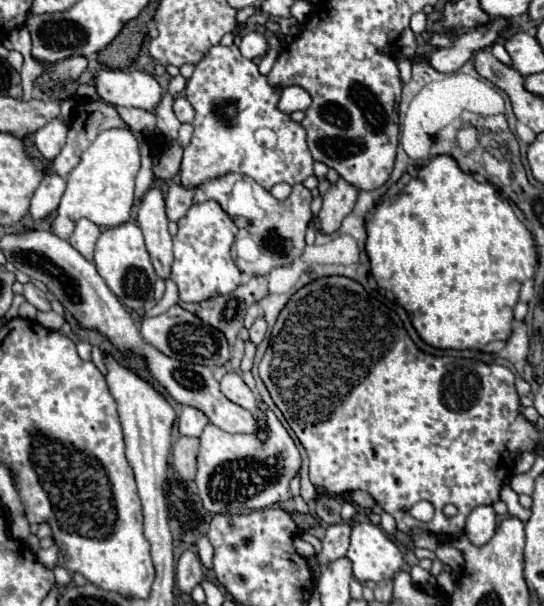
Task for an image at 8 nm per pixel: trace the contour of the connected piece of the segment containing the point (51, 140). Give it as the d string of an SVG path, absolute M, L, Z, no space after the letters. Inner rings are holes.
M54 118L52 122L48 122L44 128L40 128L34 134L34 146L40 150L40 154L48 162L52 162L60 154L66 142L66 132L68 132L68 126L62 120Z

